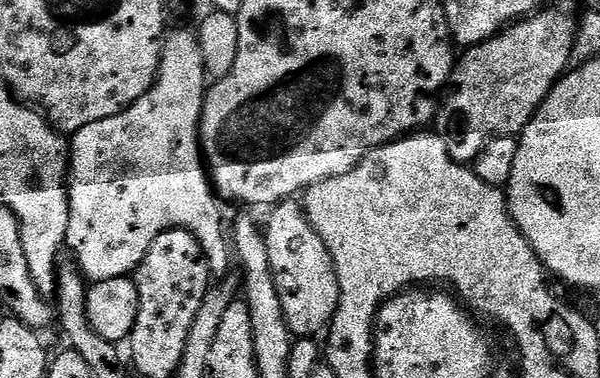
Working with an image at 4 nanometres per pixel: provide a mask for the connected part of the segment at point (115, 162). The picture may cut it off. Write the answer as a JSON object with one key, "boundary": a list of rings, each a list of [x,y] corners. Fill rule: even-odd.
{"boundary":[[[176,30],[164,40],[160,74],[156,82],[130,108],[118,116],[86,124],[70,138],[68,188],[68,238],[80,242],[78,269],[89,283],[127,278],[140,267],[150,244],[164,230],[185,230],[198,240],[213,275],[224,276],[234,266],[226,222],[220,219],[220,206],[206,173],[200,148],[200,117],[204,111],[206,75],[196,30]]]}

